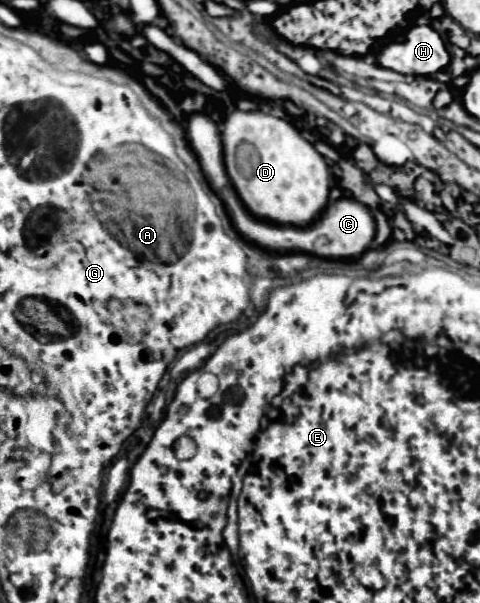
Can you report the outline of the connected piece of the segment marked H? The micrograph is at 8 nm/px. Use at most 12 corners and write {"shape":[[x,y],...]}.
{"shape":[[413,25],[403,41],[385,43],[381,67],[431,75],[451,61],[429,25]]}

